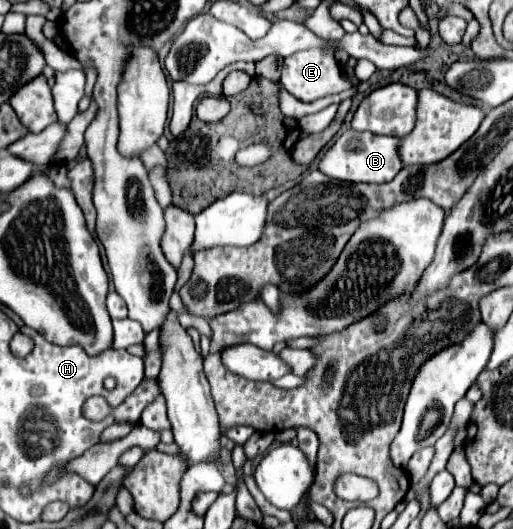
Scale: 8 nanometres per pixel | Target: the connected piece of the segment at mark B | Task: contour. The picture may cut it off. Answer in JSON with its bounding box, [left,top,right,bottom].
[319,130,403,184]

